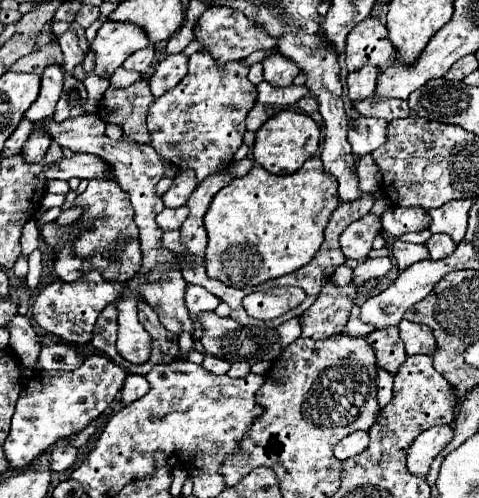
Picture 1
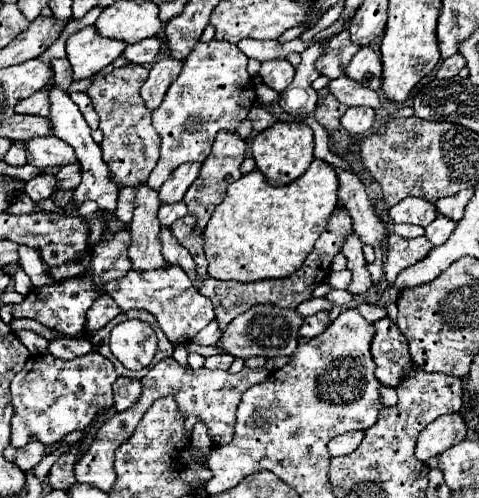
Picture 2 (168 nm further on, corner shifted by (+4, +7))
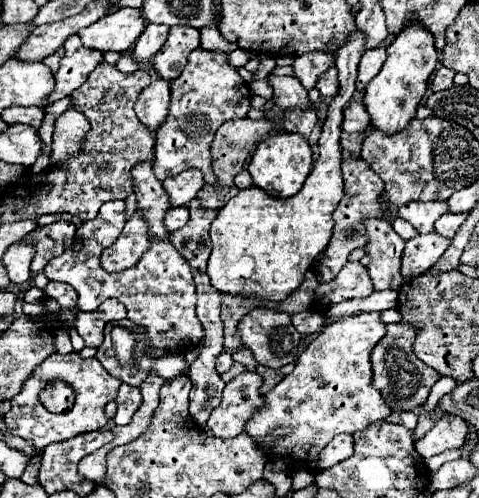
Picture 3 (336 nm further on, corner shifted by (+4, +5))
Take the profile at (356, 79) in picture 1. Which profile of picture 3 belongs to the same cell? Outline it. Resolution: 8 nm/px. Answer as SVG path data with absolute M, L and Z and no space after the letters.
M384 46L368 50L362 56L360 66L358 66L358 78L356 78L356 88L358 90L364 90L368 86L368 82L380 72L384 60L386 60L386 48Z

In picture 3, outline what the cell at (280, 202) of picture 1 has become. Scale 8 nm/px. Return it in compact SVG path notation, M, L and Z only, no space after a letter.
M352 32L348 42L336 52L336 70L340 90L328 106L328 116L322 124L322 134L318 140L320 156L314 162L310 176L306 178L302 190L288 198L278 200L260 188L248 188L238 192L222 210L218 210L212 222L212 254L208 260L210 284L222 294L242 294L252 298L266 298L280 302L288 298L304 280L306 270L314 264L316 256L322 254L332 238L332 212L342 200L342 172L340 172L340 124L342 110L356 92L358 62L364 54L364 36Z

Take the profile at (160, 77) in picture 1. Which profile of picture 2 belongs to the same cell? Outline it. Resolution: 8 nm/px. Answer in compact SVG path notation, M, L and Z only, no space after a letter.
M164 56L152 64L150 76L140 90L140 96L144 98L150 110L154 110L160 104L170 84L178 78L180 70L182 70L182 60L176 60L174 56Z

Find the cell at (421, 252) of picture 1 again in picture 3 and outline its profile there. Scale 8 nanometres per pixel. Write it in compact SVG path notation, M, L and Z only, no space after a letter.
M432 232L432 234L418 234L412 240L406 240L404 256L402 256L402 276L414 278L428 268L432 268L438 258L446 252L450 246L450 240Z

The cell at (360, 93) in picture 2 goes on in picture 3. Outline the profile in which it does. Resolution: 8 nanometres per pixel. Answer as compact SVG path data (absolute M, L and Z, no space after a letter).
M332 66L330 70L326 70L320 78L318 78L318 82L316 82L316 88L320 90L320 94L322 96L328 96L328 98L332 98L334 94L338 94L338 70Z

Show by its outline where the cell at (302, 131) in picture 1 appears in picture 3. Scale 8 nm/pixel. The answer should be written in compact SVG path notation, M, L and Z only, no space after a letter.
M286 132L270 136L268 140L260 142L248 164L248 172L254 180L254 186L264 190L268 196L276 198L294 196L302 188L310 170L312 170L312 150L308 142L300 134L286 134Z

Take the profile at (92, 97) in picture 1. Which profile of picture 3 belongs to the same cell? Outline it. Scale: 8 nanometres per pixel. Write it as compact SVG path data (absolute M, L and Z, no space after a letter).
M66 110L58 120L56 120L56 130L54 130L54 152L52 152L52 166L78 156L78 150L84 142L86 132L90 130L90 122L86 116L78 110Z

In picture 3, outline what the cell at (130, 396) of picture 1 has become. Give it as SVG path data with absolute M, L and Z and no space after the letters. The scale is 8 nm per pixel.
M122 384L120 390L118 390L118 396L116 396L116 402L118 402L118 412L114 416L114 424L124 426L126 422L132 420L134 412L140 408L142 394L140 394L140 390L136 386Z

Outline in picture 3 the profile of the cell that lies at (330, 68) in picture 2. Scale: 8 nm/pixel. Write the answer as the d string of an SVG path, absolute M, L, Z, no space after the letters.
M308 52L304 56L296 56L292 64L294 70L292 76L298 78L306 90L312 90L316 86L318 76L332 66L332 60L334 60L332 54L322 54L322 52Z

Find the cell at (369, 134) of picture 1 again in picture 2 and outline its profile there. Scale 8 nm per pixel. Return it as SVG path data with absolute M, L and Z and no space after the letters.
M356 106L356 108L348 108L340 122L352 136L362 136L368 130L372 130L374 120L376 120L376 112L372 108Z

